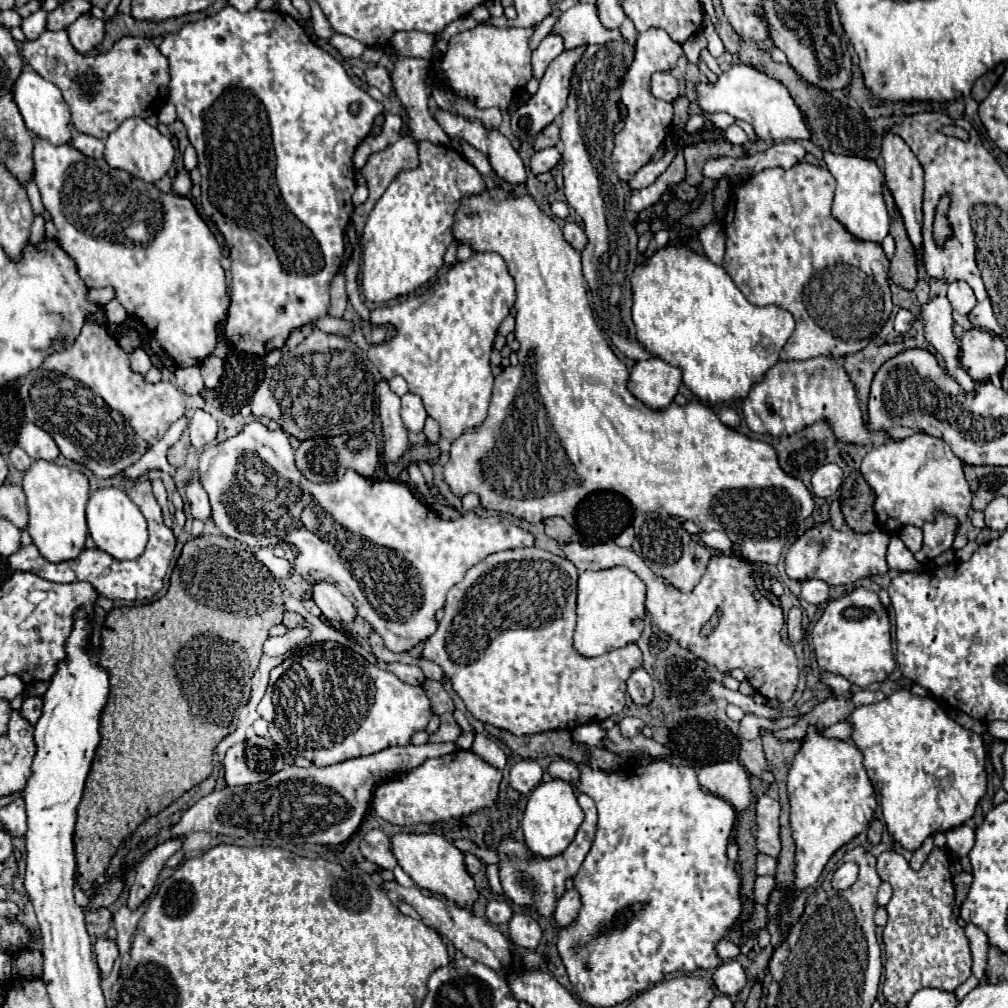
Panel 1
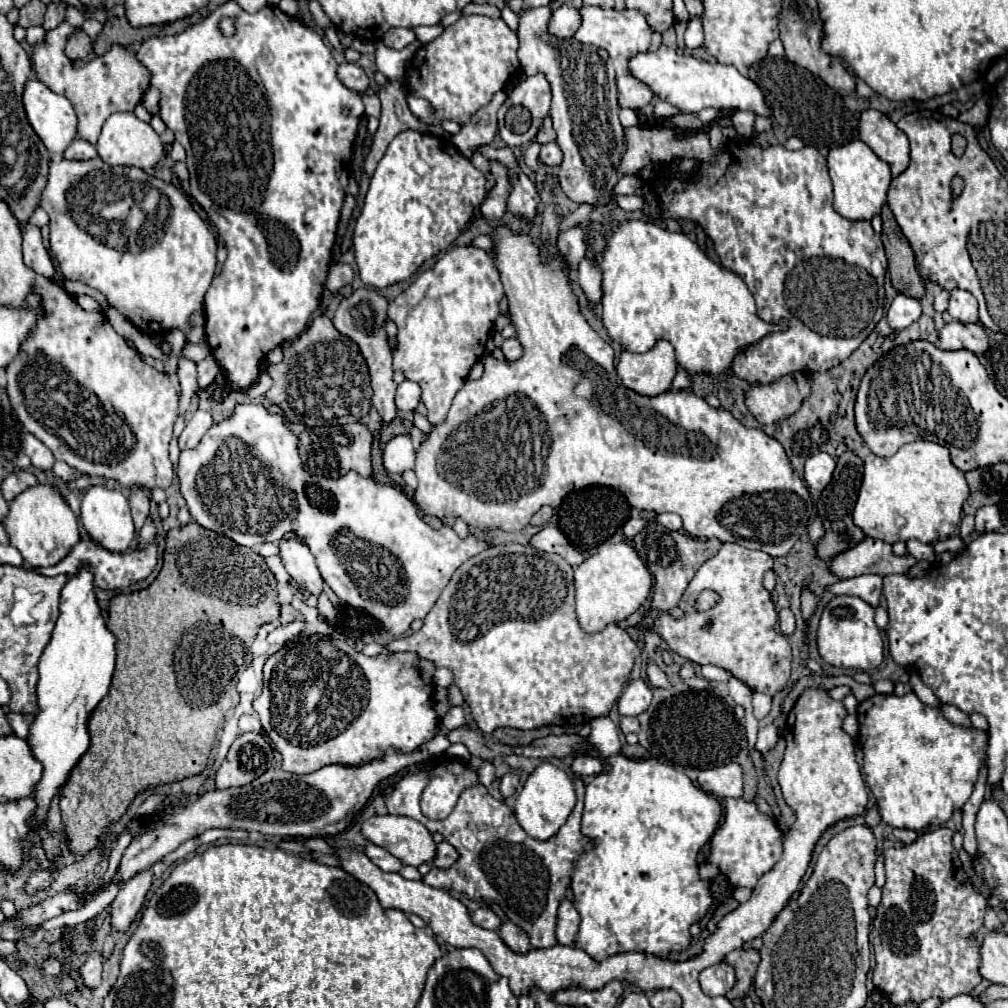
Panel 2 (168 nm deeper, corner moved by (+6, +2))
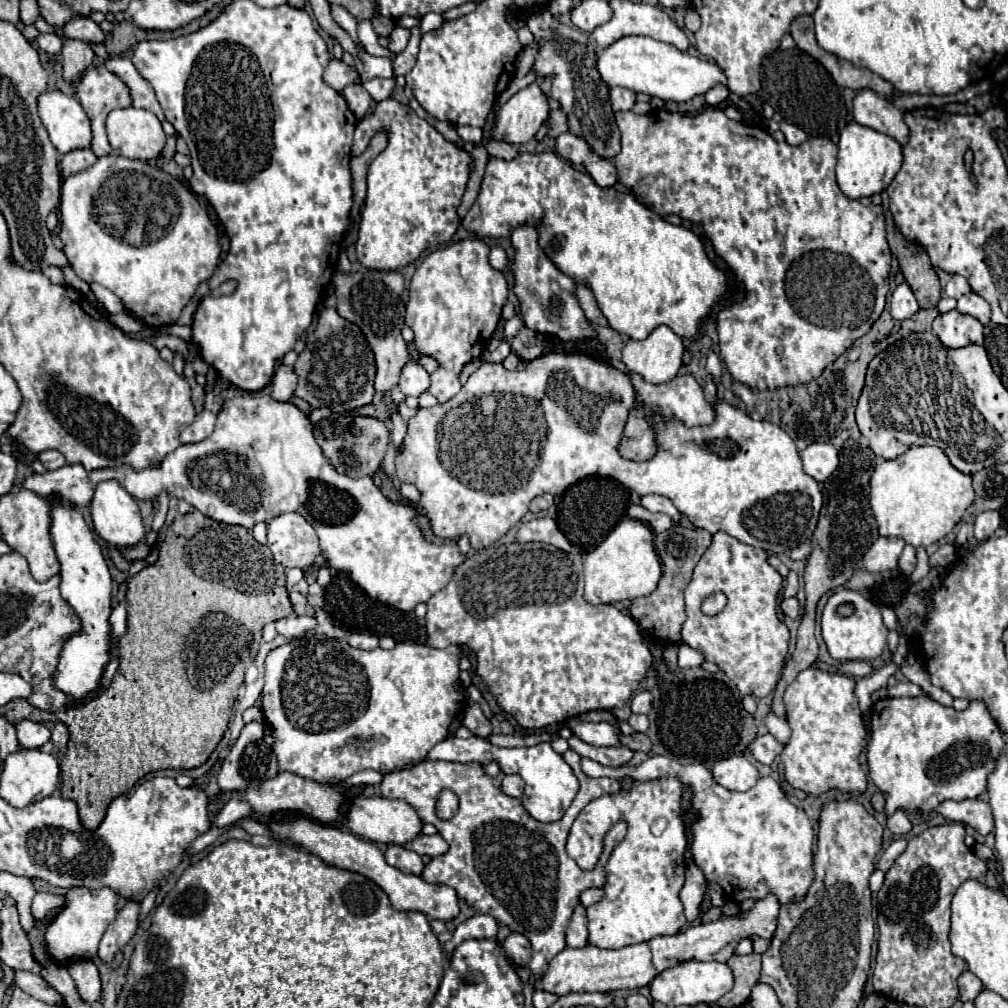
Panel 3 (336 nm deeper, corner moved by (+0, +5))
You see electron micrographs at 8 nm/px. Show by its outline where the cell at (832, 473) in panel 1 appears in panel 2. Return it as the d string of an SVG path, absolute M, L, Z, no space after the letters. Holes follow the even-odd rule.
M819 452L815 456L809 456L805 462L805 482L809 488L823 490L829 484L829 478L835 470L835 458L827 452Z

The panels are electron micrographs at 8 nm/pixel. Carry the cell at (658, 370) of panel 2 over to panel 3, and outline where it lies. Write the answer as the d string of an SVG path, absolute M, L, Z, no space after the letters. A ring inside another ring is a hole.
M659 325L643 341L629 339L623 347L623 363L649 383L667 383L681 369L683 341L667 325Z

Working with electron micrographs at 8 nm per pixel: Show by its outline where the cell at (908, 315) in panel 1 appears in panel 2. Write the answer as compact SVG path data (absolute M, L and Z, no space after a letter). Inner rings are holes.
M897 294L887 312L887 322L893 330L903 330L911 326L921 316L921 304L915 298L905 294Z

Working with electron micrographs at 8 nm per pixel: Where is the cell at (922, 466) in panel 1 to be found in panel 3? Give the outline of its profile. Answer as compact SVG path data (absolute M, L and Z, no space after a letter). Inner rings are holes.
M911 447L901 457L891 461L879 461L871 477L871 509L879 525L879 535L901 537L913 547L929 547L941 541L961 521L965 509L975 501L971 477L957 471L939 447Z

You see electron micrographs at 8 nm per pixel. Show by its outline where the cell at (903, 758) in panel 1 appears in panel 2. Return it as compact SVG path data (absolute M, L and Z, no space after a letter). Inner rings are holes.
M915 692L905 696L875 694L863 700L857 708L859 718L859 742L863 748L863 774L877 798L879 814L891 828L925 830L929 826L943 826L955 810L961 810L969 800L977 782L979 768L985 760L987 734L977 728L963 728L951 724L941 710L923 704Z

